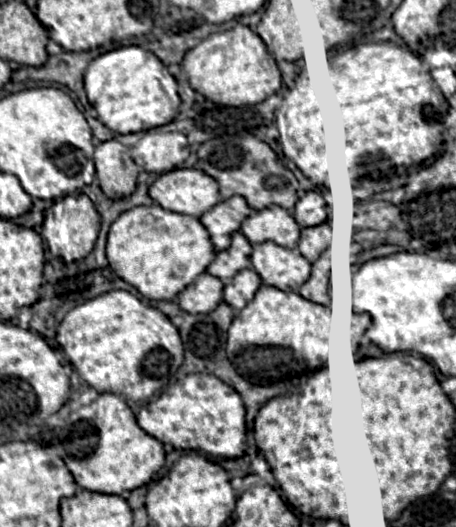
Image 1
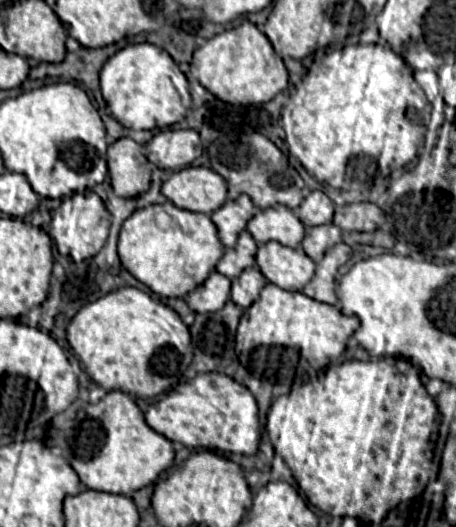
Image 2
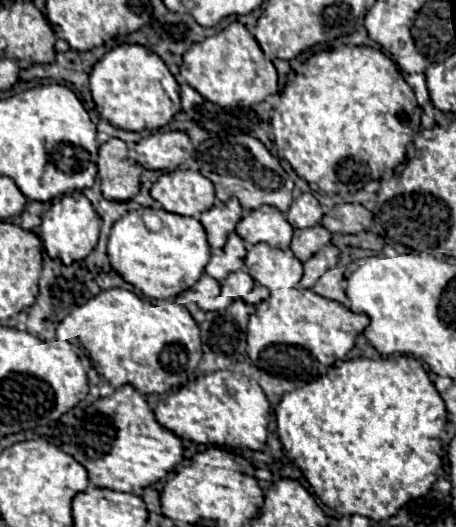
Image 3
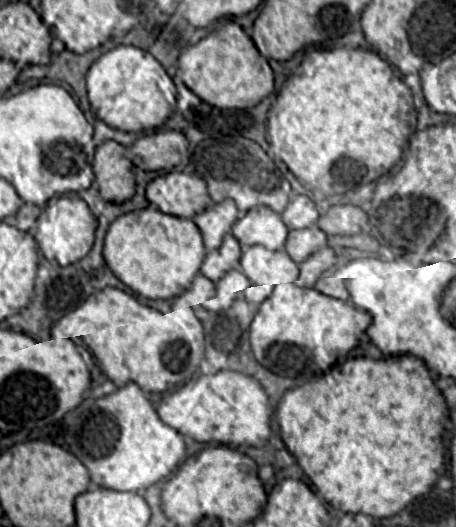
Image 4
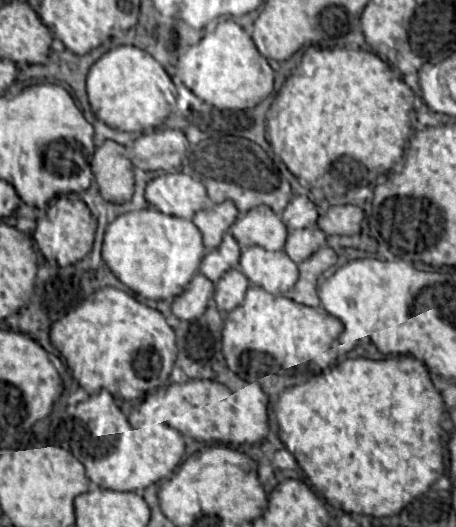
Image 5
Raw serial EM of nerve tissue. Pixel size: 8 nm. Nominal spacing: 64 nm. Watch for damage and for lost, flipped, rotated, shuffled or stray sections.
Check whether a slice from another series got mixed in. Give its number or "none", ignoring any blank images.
none

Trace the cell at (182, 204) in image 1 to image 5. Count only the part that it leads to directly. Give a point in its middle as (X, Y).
(176, 195)

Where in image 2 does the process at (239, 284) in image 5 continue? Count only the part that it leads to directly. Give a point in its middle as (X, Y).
(245, 290)

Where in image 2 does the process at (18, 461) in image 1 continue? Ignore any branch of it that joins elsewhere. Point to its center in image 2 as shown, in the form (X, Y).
(19, 479)

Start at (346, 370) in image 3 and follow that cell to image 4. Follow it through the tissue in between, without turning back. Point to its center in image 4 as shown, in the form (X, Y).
(370, 435)

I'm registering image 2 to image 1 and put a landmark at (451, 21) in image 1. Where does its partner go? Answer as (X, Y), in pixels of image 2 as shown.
(434, 24)

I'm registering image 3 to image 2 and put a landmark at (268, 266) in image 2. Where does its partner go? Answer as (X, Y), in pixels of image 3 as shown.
(258, 269)

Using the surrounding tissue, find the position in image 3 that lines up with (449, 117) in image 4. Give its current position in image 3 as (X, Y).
(453, 116)

